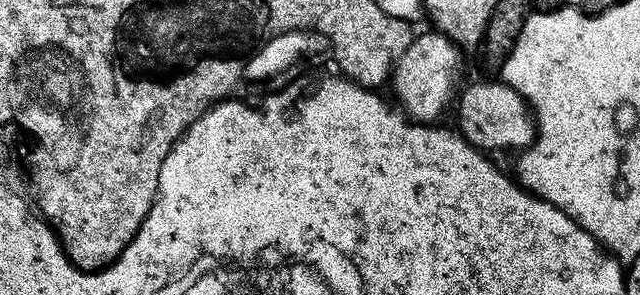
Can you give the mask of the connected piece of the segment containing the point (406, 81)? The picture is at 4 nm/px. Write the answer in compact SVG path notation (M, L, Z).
M429 31L417 32L410 47L398 58L390 74L390 86L396 92L399 108L413 122L432 123L435 117L448 105L452 97L452 88L456 85L456 72L460 69L460 53L455 41L443 33Z

